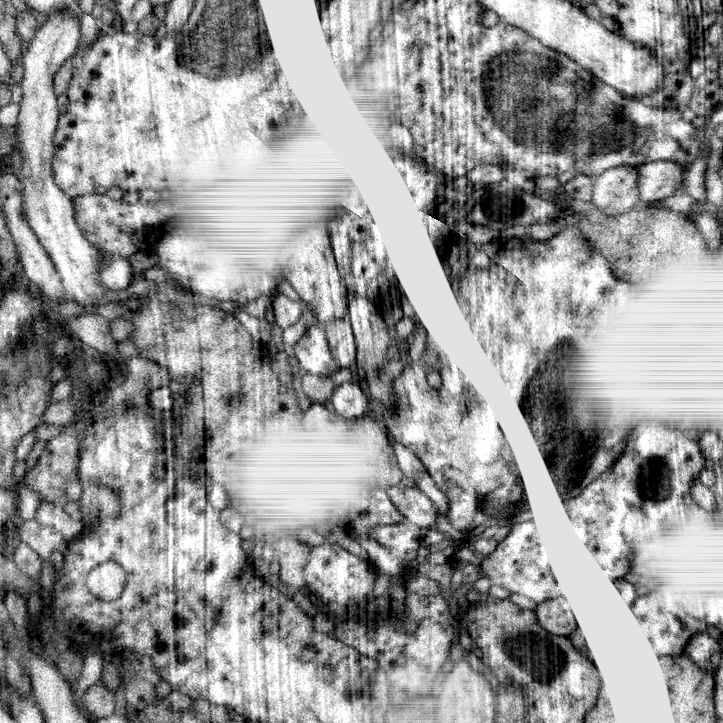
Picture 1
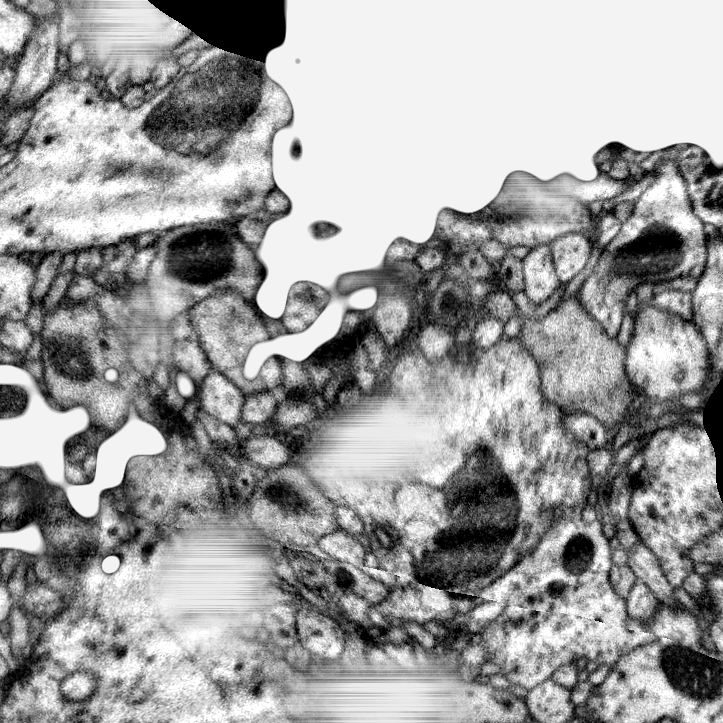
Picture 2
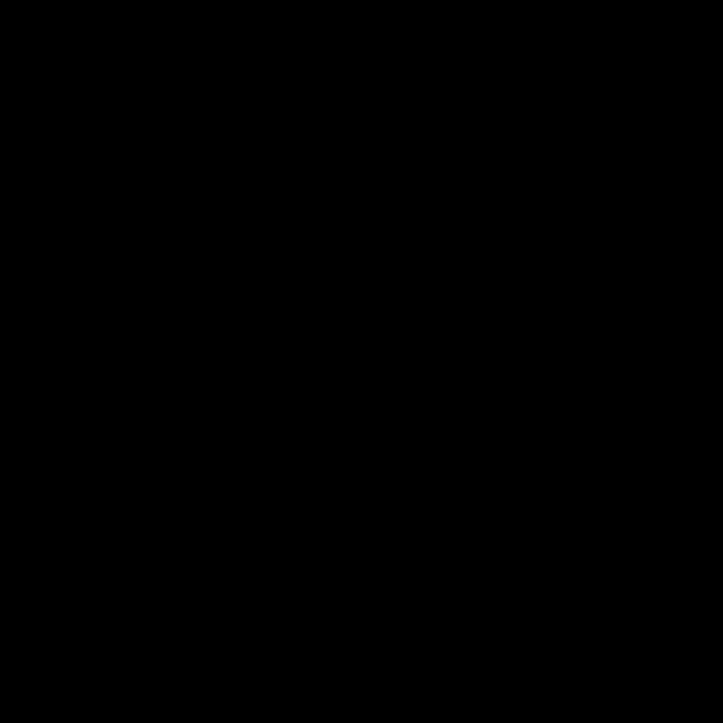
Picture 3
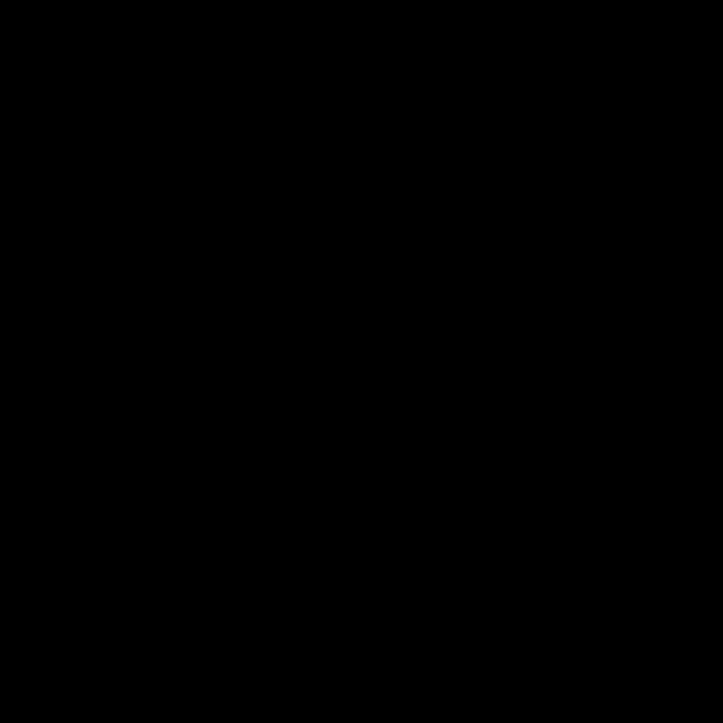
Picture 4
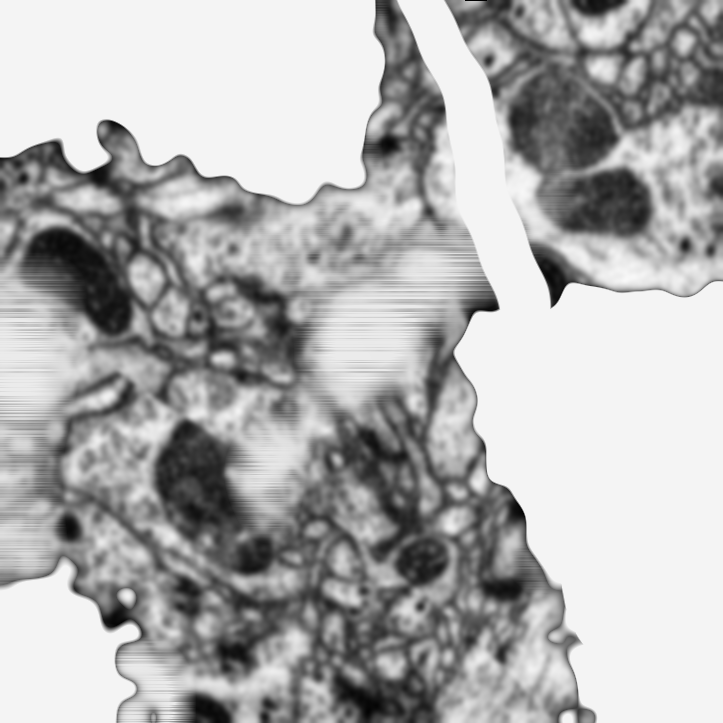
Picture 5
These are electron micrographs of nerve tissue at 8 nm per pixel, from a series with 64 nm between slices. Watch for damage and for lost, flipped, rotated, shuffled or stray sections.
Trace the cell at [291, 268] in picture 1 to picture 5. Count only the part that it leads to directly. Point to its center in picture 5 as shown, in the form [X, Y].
[458, 426]

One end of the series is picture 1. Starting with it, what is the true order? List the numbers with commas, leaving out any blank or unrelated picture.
1, 2, 5

